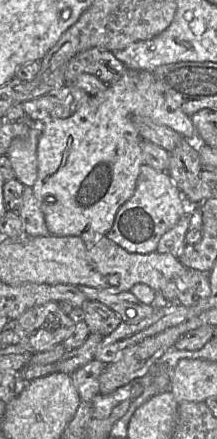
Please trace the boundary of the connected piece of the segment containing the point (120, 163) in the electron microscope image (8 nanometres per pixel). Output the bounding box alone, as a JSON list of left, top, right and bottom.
[32,68,199,243]

